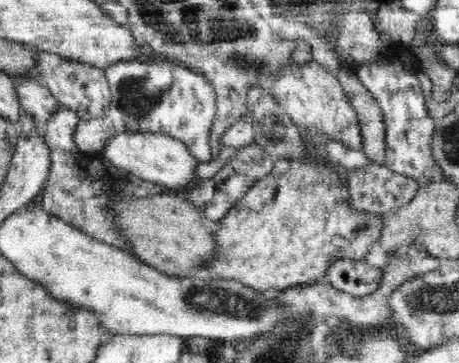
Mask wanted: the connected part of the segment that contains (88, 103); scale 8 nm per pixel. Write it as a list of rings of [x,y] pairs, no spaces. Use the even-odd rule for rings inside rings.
[[[45,51],[33,52],[39,66],[38,81],[49,88],[59,105],[76,111],[78,118],[85,121],[108,115],[112,93],[104,69]]]

